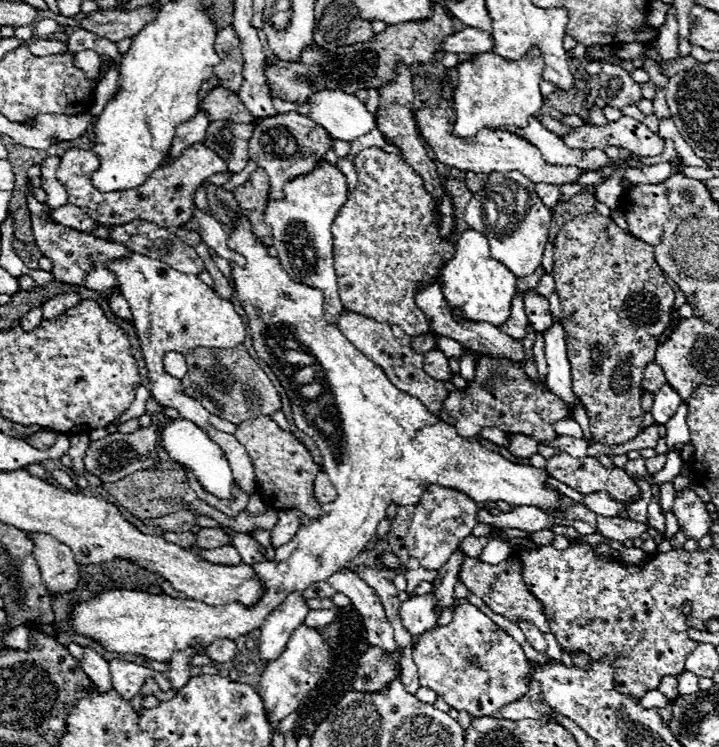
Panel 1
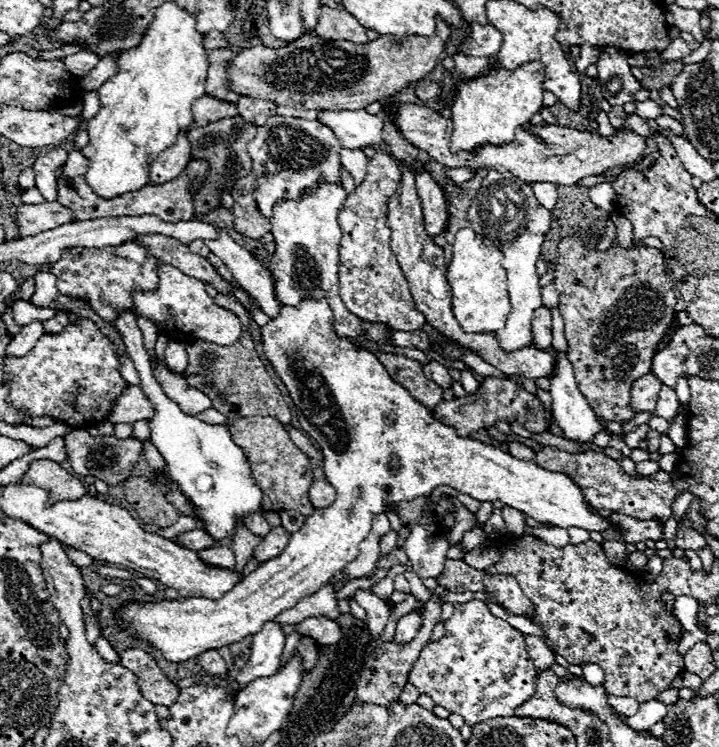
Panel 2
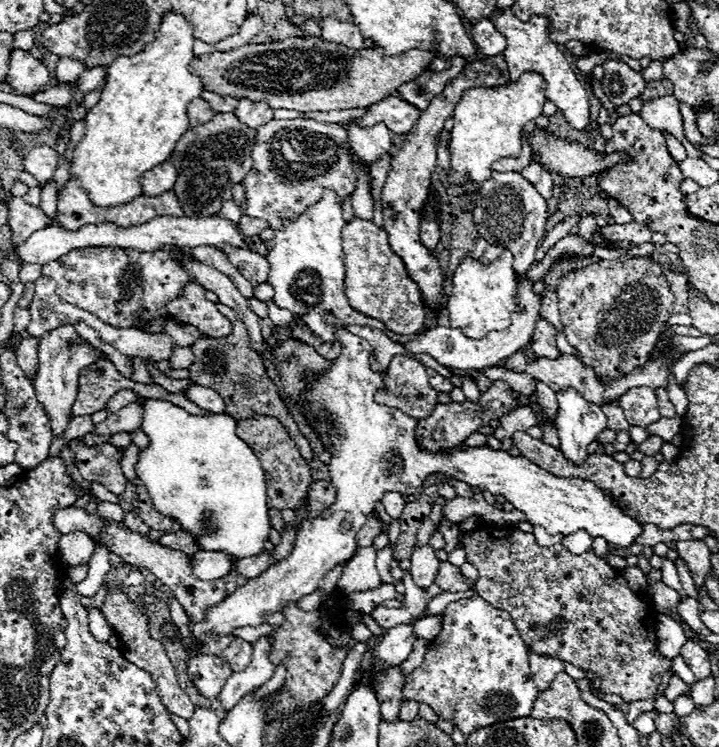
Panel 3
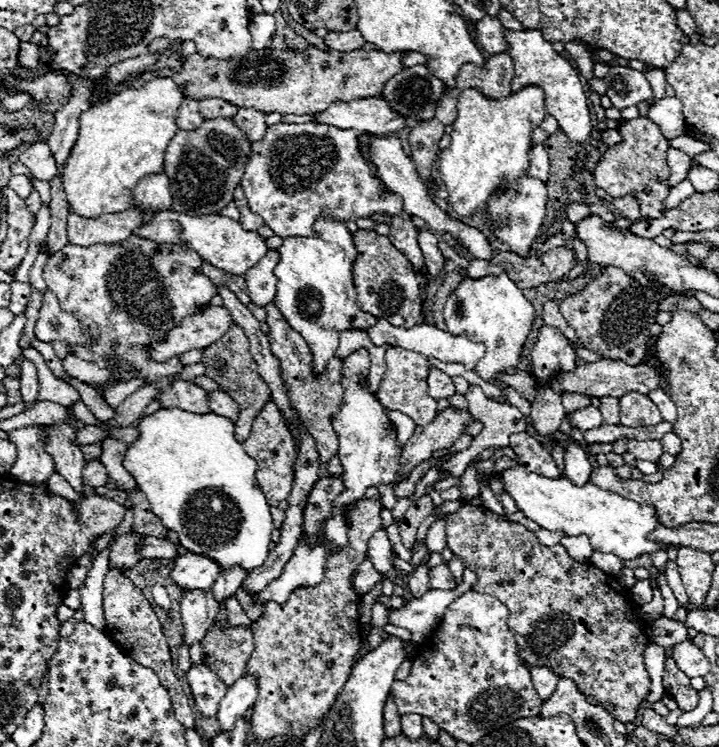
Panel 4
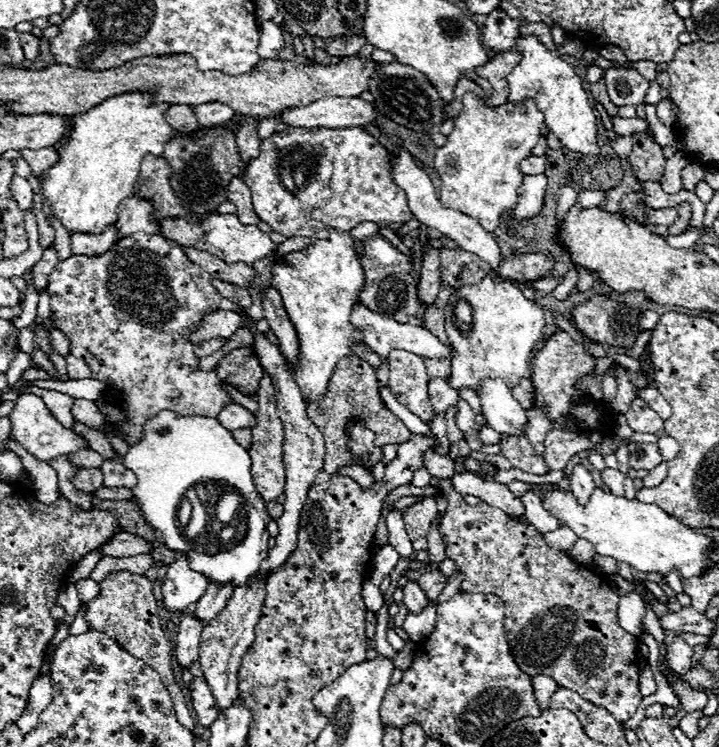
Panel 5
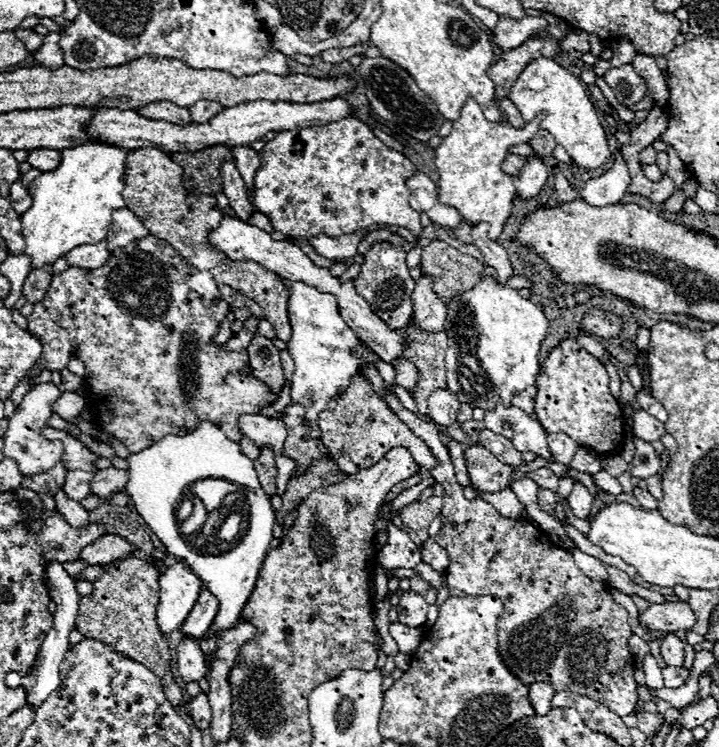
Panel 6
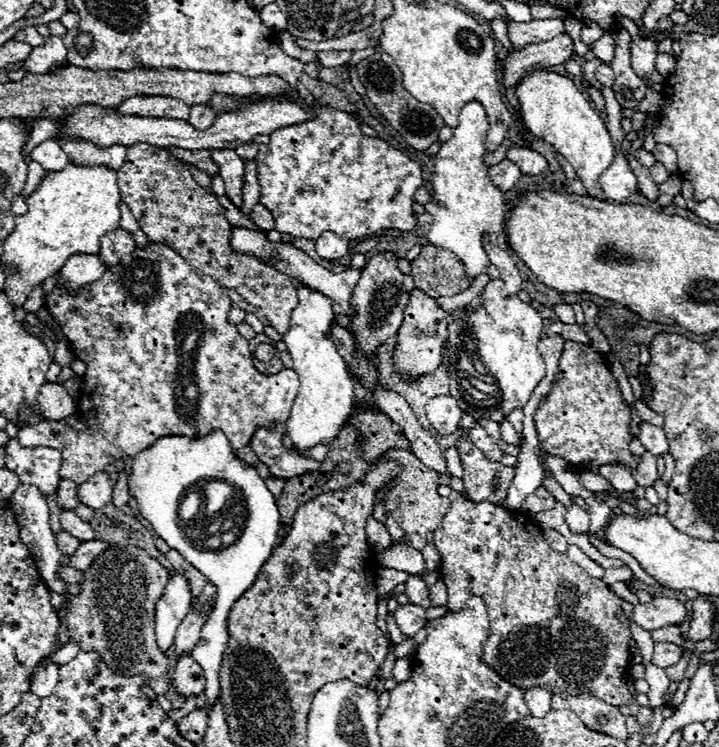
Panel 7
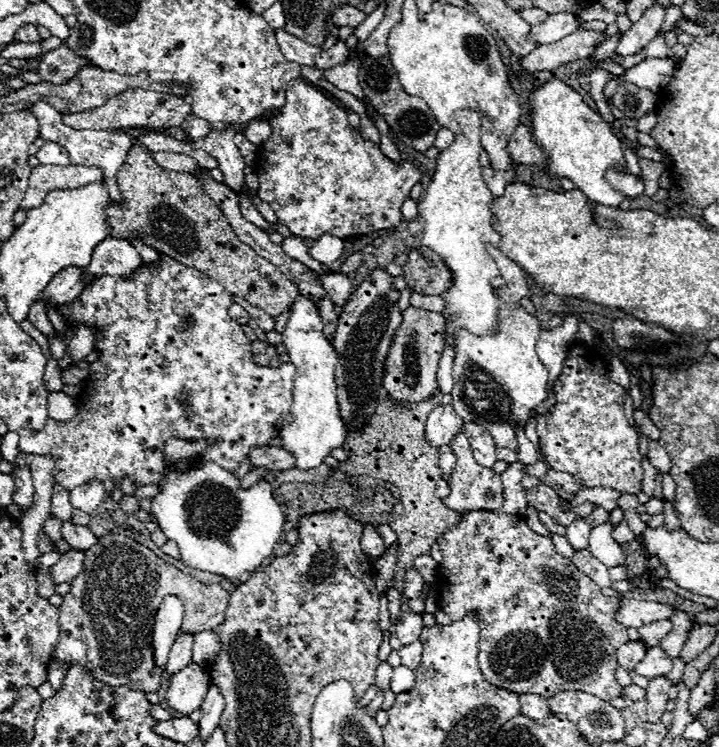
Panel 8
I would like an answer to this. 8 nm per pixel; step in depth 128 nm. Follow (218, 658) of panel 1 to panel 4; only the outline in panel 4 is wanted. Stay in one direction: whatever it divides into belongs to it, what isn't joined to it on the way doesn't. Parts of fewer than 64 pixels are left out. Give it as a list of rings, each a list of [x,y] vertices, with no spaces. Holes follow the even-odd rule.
[[[204,664],[192,666],[188,670],[186,678],[188,678],[188,684],[194,694],[194,708],[206,718],[214,716],[218,712],[220,700],[226,694],[224,682],[220,678],[216,678],[216,674]]]

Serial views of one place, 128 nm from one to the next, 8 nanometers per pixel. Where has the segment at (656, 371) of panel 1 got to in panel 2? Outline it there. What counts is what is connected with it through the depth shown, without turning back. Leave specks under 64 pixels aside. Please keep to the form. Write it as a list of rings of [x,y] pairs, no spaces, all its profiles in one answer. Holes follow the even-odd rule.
[[[646,374],[644,378],[636,380],[632,384],[632,390],[630,390],[630,394],[632,394],[632,400],[630,400],[632,410],[654,414],[660,388],[662,388],[662,384],[652,374]]]

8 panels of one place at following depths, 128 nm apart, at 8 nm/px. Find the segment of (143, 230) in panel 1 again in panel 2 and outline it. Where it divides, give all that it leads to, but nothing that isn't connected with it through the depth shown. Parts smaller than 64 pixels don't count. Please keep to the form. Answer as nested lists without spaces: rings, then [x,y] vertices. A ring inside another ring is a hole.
[[[148,234],[136,238],[138,244],[142,244],[152,256],[162,260],[164,264],[176,266],[180,272],[188,274],[190,278],[200,278],[202,282],[210,282],[214,288],[234,294],[234,288],[228,280],[222,280],[222,276],[214,270],[214,266],[188,250],[188,246],[176,242],[174,238],[164,238],[162,234]]]

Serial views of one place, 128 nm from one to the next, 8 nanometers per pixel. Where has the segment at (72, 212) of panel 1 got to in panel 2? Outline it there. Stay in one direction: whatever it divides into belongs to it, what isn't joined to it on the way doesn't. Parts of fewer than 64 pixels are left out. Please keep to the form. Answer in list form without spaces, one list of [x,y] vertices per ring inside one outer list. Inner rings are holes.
[[[58,202],[20,204],[16,210],[16,226],[20,236],[34,236],[60,224],[72,222],[72,212]]]

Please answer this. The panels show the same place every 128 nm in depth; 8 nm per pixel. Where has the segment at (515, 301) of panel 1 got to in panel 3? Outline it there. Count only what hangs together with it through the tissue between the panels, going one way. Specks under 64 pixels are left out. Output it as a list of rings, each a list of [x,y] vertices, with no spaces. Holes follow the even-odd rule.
[[[494,170],[492,180],[482,184],[482,190],[474,196],[472,202],[474,202],[472,214],[474,214],[476,226],[488,226],[488,228],[476,228],[478,234],[488,244],[498,244],[508,248],[514,254],[516,274],[526,274],[528,266],[534,262],[534,254],[544,236],[544,226],[548,218],[546,200],[526,178],[522,178],[520,172]],[[518,282],[518,296],[516,302],[520,306],[524,306],[522,314],[512,314],[512,324],[508,330],[502,332],[492,332],[482,340],[470,340],[462,334],[462,330],[458,328],[446,328],[446,326],[436,326],[430,330],[424,330],[418,334],[416,340],[406,342],[410,352],[428,352],[434,360],[438,360],[442,366],[448,368],[458,368],[458,370],[480,370],[492,364],[502,362],[504,358],[512,356],[518,348],[522,348],[524,344],[528,344],[532,340],[532,332],[536,322],[540,320],[540,296],[532,292],[532,284],[526,282]]]

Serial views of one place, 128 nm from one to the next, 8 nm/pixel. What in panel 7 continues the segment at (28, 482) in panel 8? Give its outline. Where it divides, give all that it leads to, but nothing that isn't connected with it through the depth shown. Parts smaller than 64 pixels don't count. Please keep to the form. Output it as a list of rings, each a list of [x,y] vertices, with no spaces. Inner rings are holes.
[[[20,484],[16,488],[16,492],[12,494],[10,498],[10,508],[14,512],[14,518],[18,522],[18,528],[20,528],[20,538],[22,542],[28,546],[36,566],[38,566],[38,572],[42,576],[42,580],[46,582],[46,586],[52,590],[52,592],[60,592],[64,598],[68,598],[68,592],[66,592],[66,582],[60,582],[56,580],[56,570],[62,566],[60,564],[60,552],[58,552],[58,546],[56,546],[56,538],[50,530],[50,524],[48,524],[48,504],[46,504],[46,498],[38,492],[36,486],[30,486],[30,484]]]

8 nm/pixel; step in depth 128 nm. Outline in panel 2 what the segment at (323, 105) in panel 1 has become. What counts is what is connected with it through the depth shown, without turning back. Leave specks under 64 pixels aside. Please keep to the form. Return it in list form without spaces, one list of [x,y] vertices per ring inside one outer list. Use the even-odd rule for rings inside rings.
[[[322,110],[318,112],[318,120],[334,130],[344,148],[364,150],[382,144],[382,116],[372,116],[366,110]]]

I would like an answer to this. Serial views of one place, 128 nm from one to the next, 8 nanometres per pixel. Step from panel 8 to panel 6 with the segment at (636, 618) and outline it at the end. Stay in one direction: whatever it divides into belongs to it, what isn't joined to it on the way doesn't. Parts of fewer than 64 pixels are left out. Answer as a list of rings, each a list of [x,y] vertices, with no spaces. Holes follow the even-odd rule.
[[[664,602],[650,604],[644,612],[640,612],[638,620],[650,630],[676,632],[676,630],[692,630],[696,624],[696,616],[686,602]]]

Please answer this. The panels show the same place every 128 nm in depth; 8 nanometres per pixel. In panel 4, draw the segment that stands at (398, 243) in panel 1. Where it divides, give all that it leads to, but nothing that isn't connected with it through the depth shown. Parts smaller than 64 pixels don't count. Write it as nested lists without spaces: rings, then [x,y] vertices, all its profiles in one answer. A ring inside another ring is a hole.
[[[358,230],[354,234],[354,246],[358,250],[358,258],[352,268],[352,278],[358,290],[360,308],[376,318],[386,318],[394,326],[416,326],[422,314],[422,300],[410,260],[400,250],[396,250],[386,236],[380,236],[374,230]]]

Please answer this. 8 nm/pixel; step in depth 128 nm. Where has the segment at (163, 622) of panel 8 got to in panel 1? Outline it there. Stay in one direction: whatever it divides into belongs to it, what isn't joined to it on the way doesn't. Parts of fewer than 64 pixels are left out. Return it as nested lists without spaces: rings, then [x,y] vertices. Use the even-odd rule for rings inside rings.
[[[222,546],[222,548],[214,548],[214,550],[200,550],[200,558],[208,560],[212,564],[228,564],[228,566],[242,564],[242,558],[240,558],[240,554],[234,546]]]

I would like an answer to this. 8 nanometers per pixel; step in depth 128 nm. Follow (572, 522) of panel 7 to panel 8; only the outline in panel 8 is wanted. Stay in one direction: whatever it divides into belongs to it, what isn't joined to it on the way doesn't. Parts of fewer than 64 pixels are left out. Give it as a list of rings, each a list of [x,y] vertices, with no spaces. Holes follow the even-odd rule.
[[[584,518],[576,520],[576,522],[570,524],[566,530],[568,530],[568,532],[566,532],[566,538],[568,538],[568,542],[570,542],[570,546],[572,546],[574,550],[584,550],[584,548],[588,548],[590,526],[588,526],[588,522],[586,522]]]

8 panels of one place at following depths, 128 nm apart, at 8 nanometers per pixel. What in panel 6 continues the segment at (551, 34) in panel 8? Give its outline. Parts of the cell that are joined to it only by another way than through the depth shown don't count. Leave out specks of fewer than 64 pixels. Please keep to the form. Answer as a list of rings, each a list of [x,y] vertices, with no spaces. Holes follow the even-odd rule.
[[[500,16],[500,22],[494,30],[494,42],[504,48],[516,48],[520,44],[524,44],[526,40],[530,40],[534,34],[548,34],[548,20],[542,16],[528,16],[524,20],[508,20],[504,16]]]

